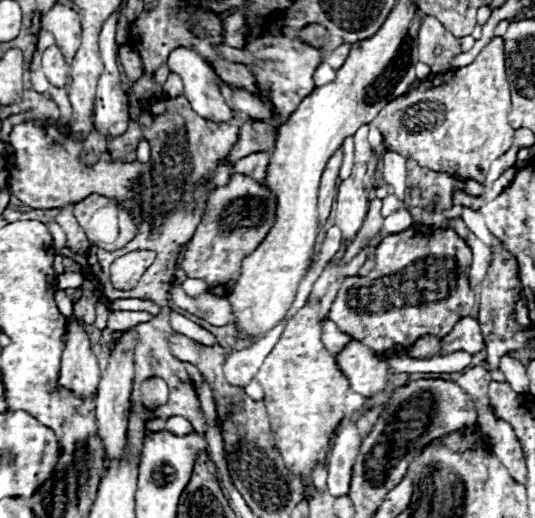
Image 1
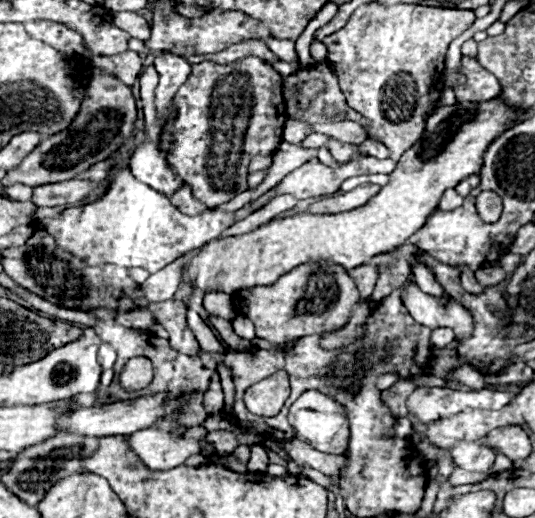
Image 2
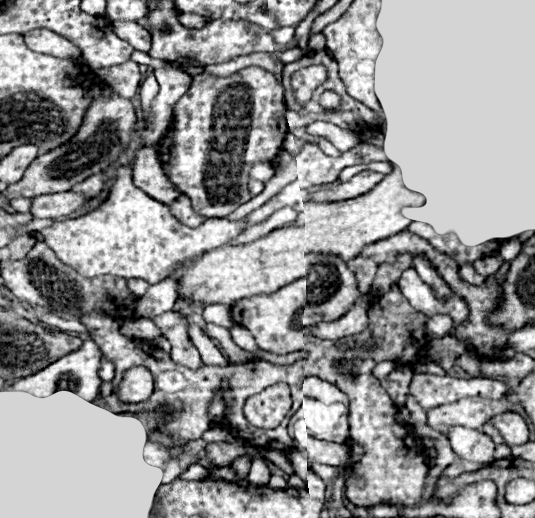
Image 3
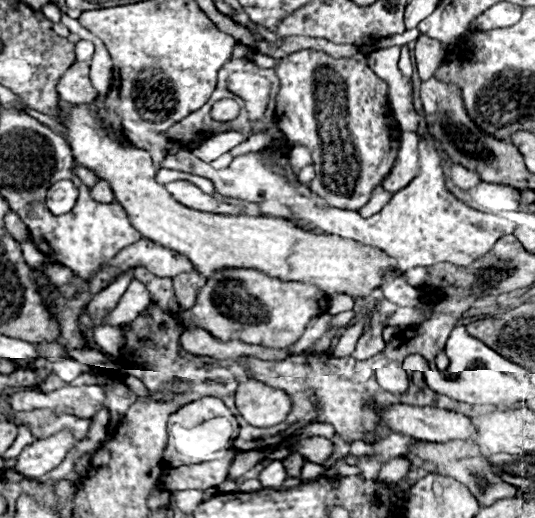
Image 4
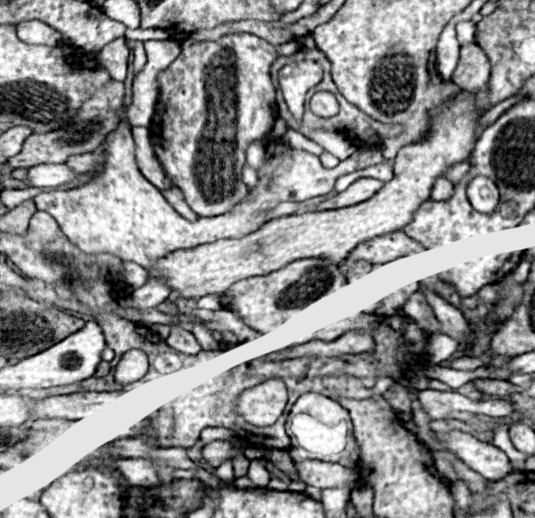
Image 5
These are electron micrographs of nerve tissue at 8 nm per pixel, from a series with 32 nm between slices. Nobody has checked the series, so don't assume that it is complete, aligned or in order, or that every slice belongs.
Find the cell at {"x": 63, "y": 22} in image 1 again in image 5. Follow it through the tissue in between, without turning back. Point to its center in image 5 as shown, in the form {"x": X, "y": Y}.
{"x": 526, "y": 439}

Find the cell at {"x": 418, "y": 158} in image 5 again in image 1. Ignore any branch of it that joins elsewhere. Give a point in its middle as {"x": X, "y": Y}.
{"x": 384, "y": 66}

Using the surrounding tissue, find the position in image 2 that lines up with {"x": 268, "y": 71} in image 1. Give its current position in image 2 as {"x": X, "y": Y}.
{"x": 453, "y": 250}

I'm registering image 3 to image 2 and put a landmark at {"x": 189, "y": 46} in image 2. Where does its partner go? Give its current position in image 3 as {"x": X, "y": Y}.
{"x": 190, "y": 57}

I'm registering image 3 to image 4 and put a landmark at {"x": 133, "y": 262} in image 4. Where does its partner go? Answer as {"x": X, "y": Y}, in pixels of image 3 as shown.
{"x": 414, "y": 252}

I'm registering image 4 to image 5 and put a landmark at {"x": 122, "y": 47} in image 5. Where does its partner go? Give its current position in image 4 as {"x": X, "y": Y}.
{"x": 420, "y": 46}

